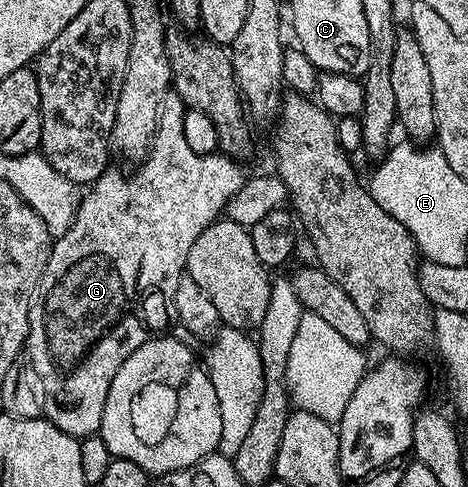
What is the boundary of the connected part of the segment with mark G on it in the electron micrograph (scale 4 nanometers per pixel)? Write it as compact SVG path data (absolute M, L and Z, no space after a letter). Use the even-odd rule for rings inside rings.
M174 92L167 94L165 100L161 100L161 112L157 120L155 138L151 142L150 150L147 151L147 157L138 163L136 170L139 171L132 178L126 178L125 175L118 174L115 168L109 168L97 181L90 183L88 190L91 191L82 195L79 209L71 226L64 234L54 239L49 264L45 264L45 272L41 276L39 286L35 289L35 299L31 301L25 358L30 362L33 372L37 372L39 389L43 391L44 415L48 422L61 428L61 432L80 440L98 435L101 412L105 412L105 396L109 396L109 384L113 384L113 376L117 376L117 368L121 368L121 364L125 364L127 357L137 352L137 348L141 348L141 344L145 344L148 340L147 322L143 319L143 313L147 310L147 301L155 294L156 312L163 314L167 310L168 313L170 300L177 292L177 280L185 277L189 248L193 248L193 240L197 240L197 236L201 236L201 232L205 232L205 228L209 228L211 223L228 209L230 198L241 189L245 181L245 173L243 174L242 168L239 167L242 165L236 159L228 158L222 152L198 154L193 152L193 148L189 148L185 140L184 113L183 101Z

